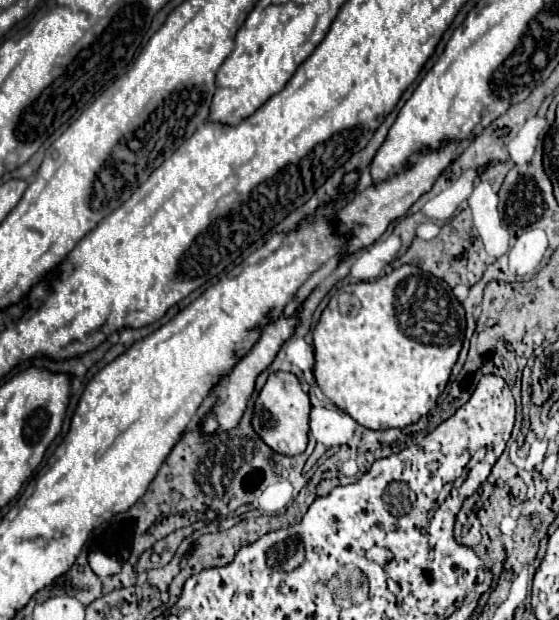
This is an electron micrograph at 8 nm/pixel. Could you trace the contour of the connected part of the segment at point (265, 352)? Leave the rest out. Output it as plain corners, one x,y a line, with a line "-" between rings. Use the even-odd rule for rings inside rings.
280,316
276,322
268,324
268,326
262,330
262,336
260,336
260,340
256,342
256,346
254,346
244,358
240,358
240,362
236,364
236,368
234,368
218,386
214,386
214,390
218,390
218,398
216,398
216,402
214,402
214,416
216,416
218,424
220,424
218,430
230,430
230,428
234,428
234,426
240,422
242,412
244,412
244,408
246,408
246,402
248,402
250,394
254,392
256,376
258,376
264,368
270,366
270,362
272,362
274,356
278,354
280,346
292,336
294,326
296,326
296,318
294,318
294,316
286,316
286,318

